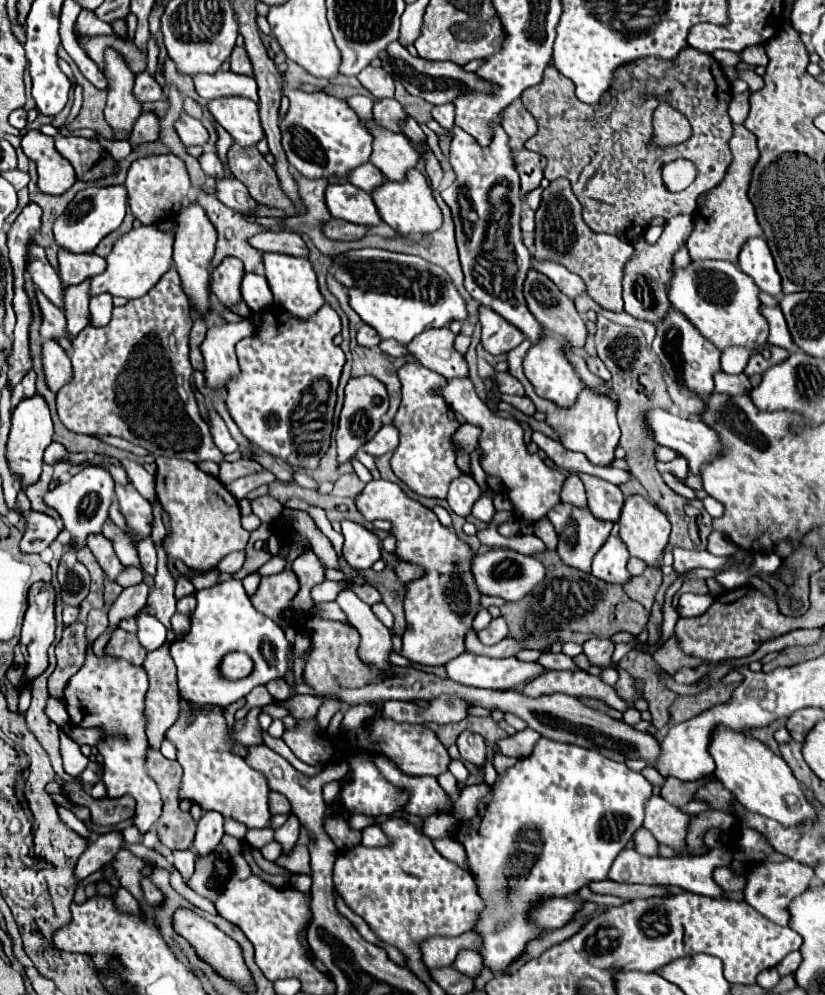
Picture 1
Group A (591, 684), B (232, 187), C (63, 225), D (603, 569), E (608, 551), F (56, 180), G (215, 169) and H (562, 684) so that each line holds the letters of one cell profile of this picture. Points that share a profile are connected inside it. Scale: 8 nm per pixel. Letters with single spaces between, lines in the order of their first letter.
A H
B
C
D E
F
G

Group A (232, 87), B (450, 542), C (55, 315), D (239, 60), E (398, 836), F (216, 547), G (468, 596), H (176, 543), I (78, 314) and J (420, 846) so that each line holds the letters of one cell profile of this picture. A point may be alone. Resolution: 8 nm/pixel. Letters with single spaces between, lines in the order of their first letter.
A
B G
C
D
E J
F H
I

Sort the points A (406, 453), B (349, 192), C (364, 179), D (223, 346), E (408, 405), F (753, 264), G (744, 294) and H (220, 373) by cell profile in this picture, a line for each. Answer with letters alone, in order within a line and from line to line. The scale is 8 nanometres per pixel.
A E
B
C
D H
F
G

